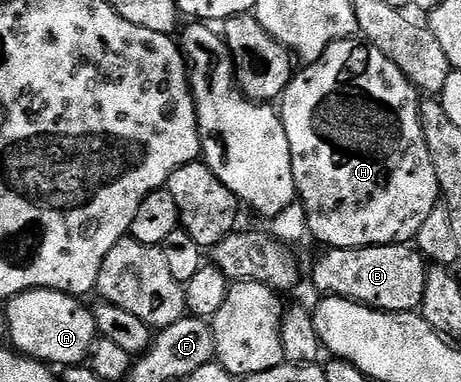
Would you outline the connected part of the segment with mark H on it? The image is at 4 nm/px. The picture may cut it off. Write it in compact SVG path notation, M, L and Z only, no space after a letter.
M351 38L331 43L326 49L326 53L322 57L318 57L318 61L307 64L303 69L300 69L304 71L297 70L293 74L290 85L282 96L278 114L281 121L284 122L286 137L290 141L290 157L294 169L296 193L306 213L308 235L311 238L316 238L320 243L325 243L323 245L325 248L350 250L356 247L386 246L391 243L411 244L416 238L418 229L422 229L426 217L430 217L430 213L442 199L438 177L434 173L434 165L430 161L430 149L426 149L426 137L422 133L421 100L418 98L416 88L400 72L398 65L394 65L394 61L390 61L390 57L386 57L379 49L371 45L356 47L356 42L355 38Z

